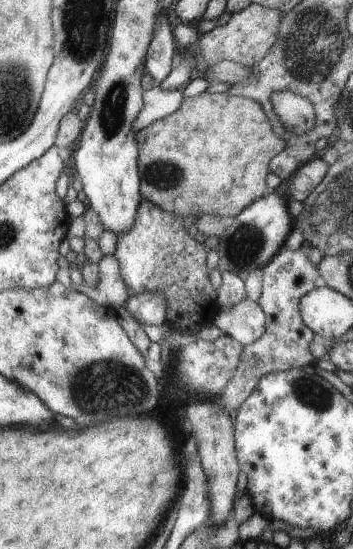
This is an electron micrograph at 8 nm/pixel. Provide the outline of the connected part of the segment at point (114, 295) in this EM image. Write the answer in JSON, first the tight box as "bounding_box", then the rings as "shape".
{"bounding_box":[73,254,134,309],"shape":[[[111,254],[104,255],[98,264],[100,271],[99,284],[93,287],[84,282],[81,285],[73,283],[73,290],[85,294],[98,305],[107,308],[119,309],[121,306],[125,306],[134,292],[124,280],[120,261],[114,254]]]}

